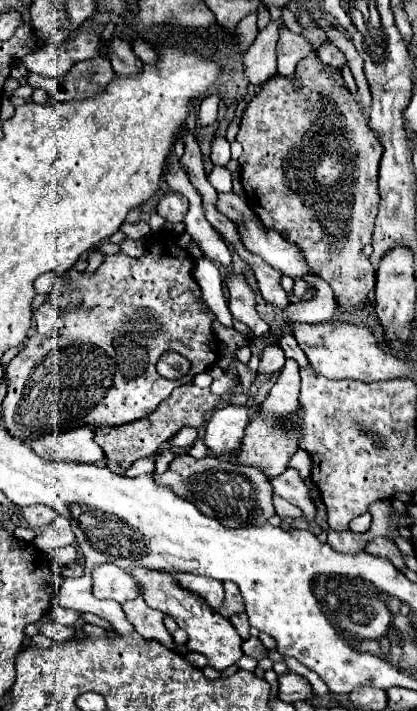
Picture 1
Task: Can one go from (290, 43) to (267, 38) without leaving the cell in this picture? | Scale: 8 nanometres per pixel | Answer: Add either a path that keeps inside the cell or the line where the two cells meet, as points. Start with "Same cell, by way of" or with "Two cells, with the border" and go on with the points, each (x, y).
Two cells, with the border (278, 72), (276, 45), (279, 39), (279, 28), (284, 27)

